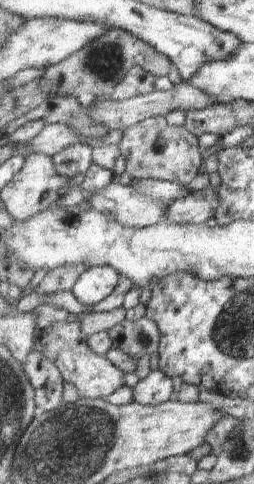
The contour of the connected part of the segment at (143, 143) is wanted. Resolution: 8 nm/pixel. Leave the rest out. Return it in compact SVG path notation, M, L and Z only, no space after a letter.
M162 116L144 120L126 129L119 145L127 162L125 172L134 180L157 179L186 185L191 184L199 176L199 172L204 171L204 158L201 156L198 136L185 125L172 126Z

